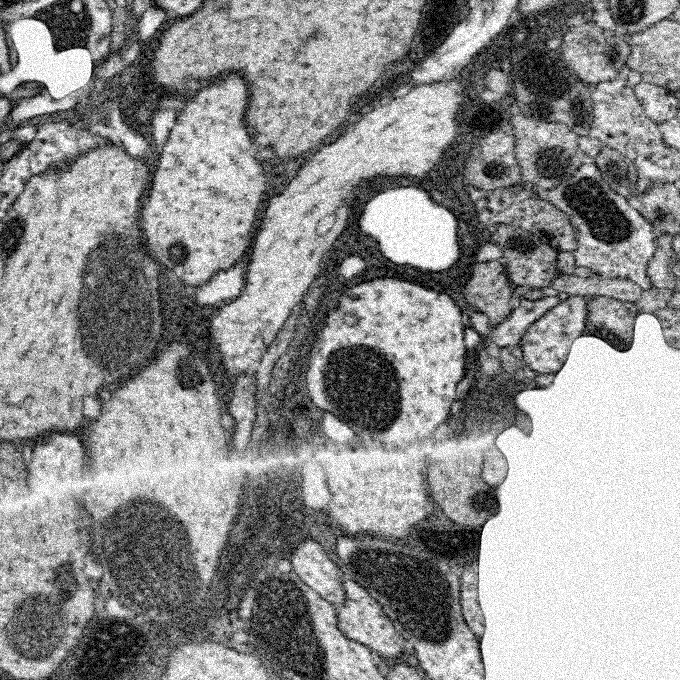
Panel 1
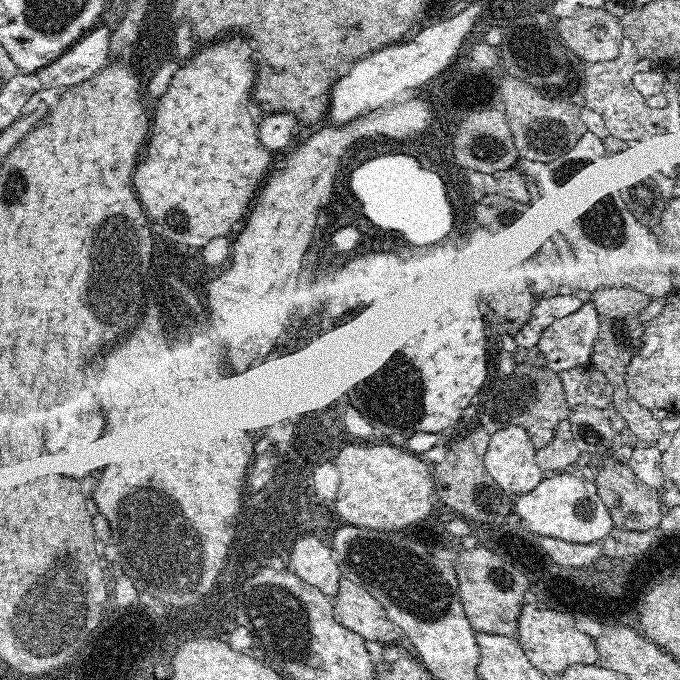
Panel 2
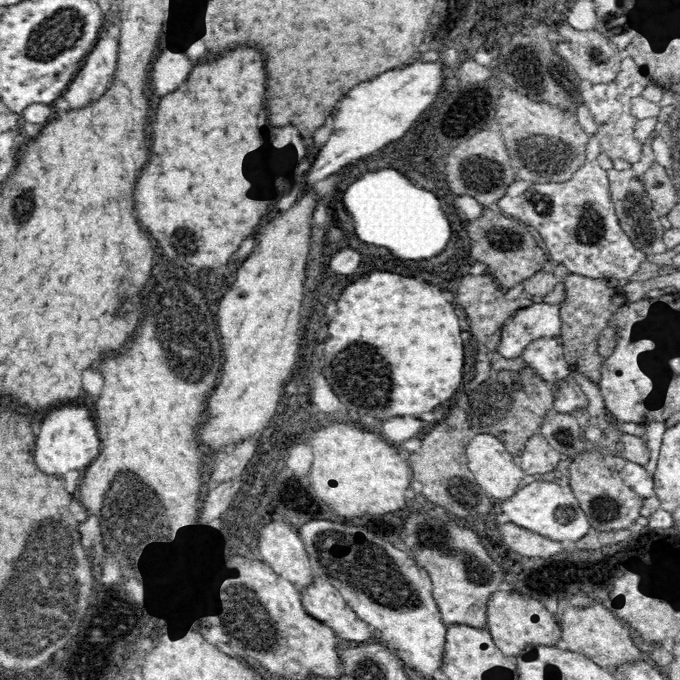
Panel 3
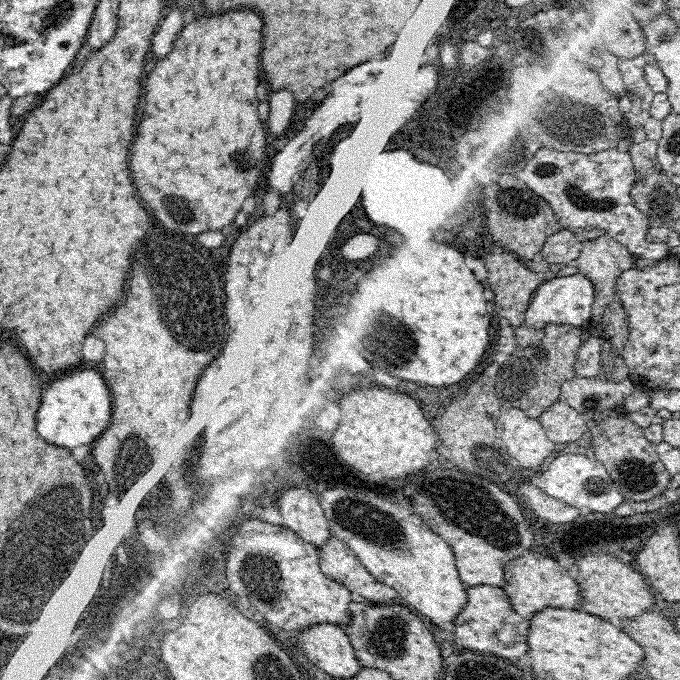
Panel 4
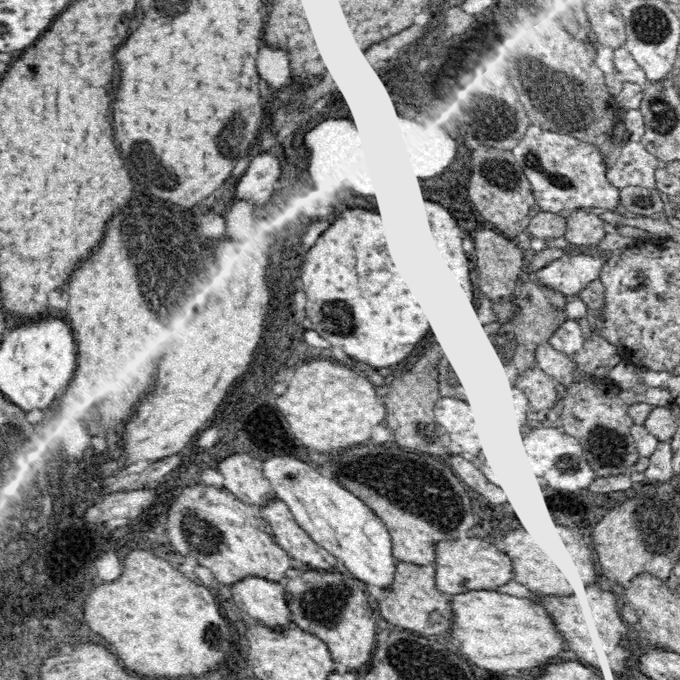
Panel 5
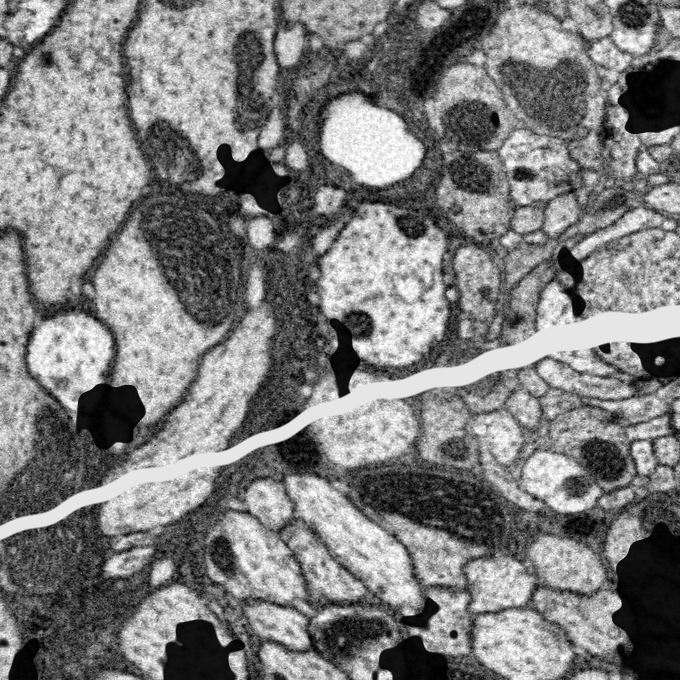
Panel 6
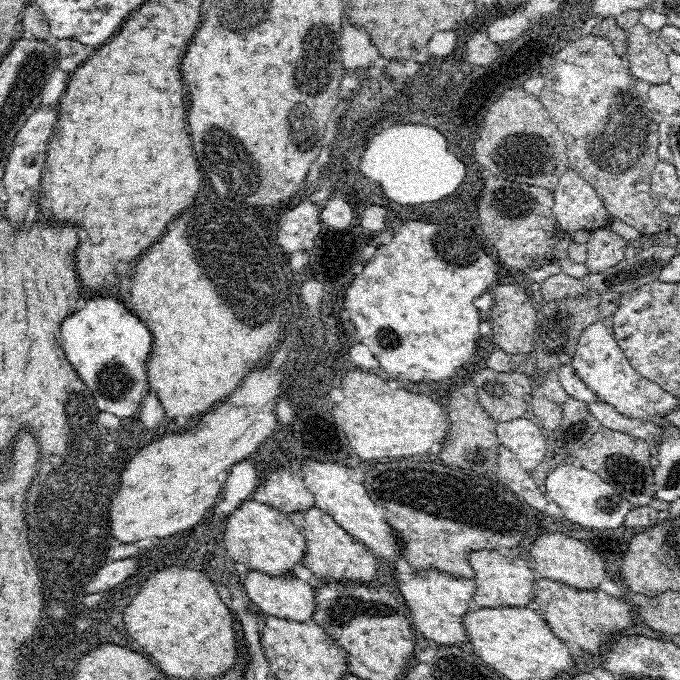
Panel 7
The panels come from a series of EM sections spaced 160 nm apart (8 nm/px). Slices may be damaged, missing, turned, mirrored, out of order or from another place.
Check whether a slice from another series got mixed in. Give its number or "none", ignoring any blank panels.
none

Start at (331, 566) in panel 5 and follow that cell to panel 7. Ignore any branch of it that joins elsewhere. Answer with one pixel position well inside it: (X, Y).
(332, 554)

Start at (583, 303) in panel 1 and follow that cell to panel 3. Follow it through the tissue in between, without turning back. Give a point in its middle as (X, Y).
(546, 356)

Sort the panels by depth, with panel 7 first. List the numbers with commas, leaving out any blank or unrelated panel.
7, 6, 5, 4, 3, 2, 1

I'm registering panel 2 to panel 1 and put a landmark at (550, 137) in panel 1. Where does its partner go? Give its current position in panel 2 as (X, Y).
(552, 118)

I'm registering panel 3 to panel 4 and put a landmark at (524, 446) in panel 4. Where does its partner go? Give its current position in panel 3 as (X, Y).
(489, 471)

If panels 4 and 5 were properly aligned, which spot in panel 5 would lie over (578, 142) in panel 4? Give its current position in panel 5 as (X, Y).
(569, 126)

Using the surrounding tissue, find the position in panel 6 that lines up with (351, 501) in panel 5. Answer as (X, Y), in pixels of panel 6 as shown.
(392, 538)

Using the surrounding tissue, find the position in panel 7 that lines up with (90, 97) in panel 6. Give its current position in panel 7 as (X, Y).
(149, 119)

